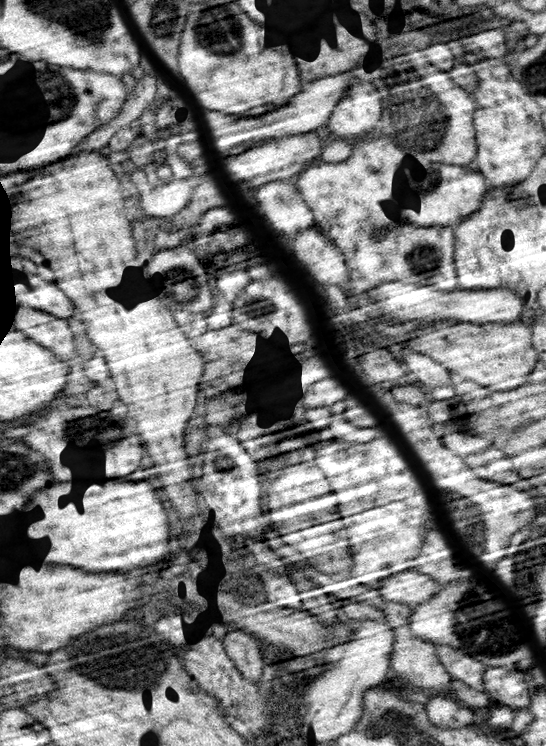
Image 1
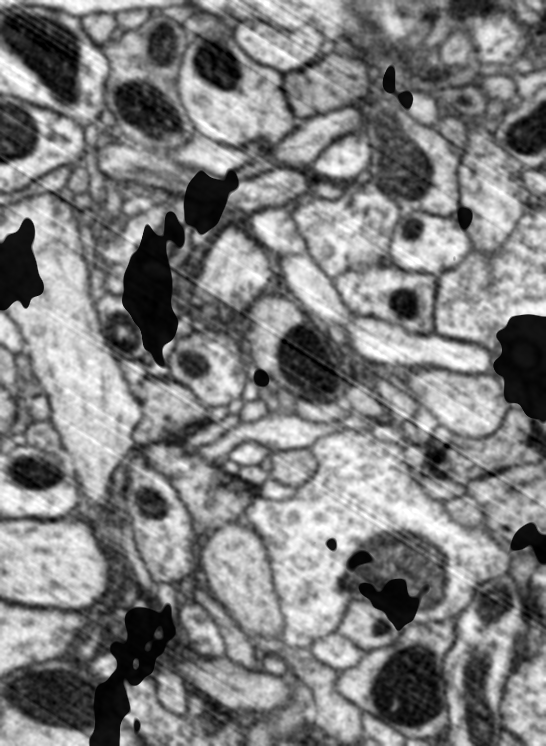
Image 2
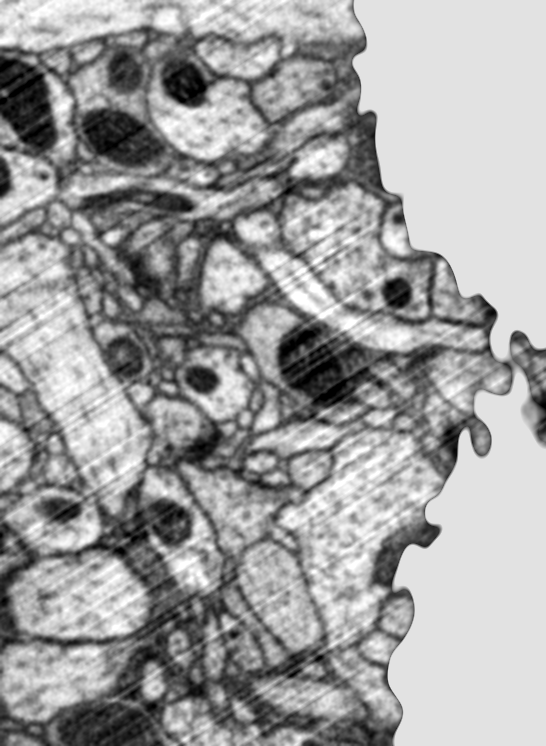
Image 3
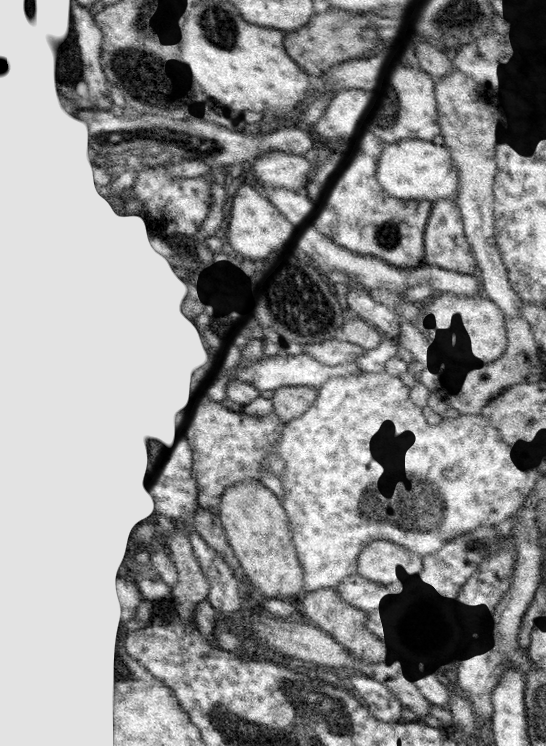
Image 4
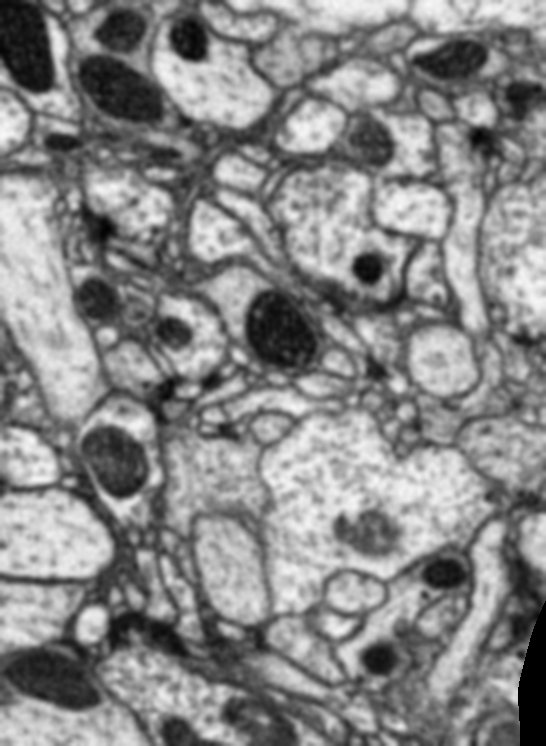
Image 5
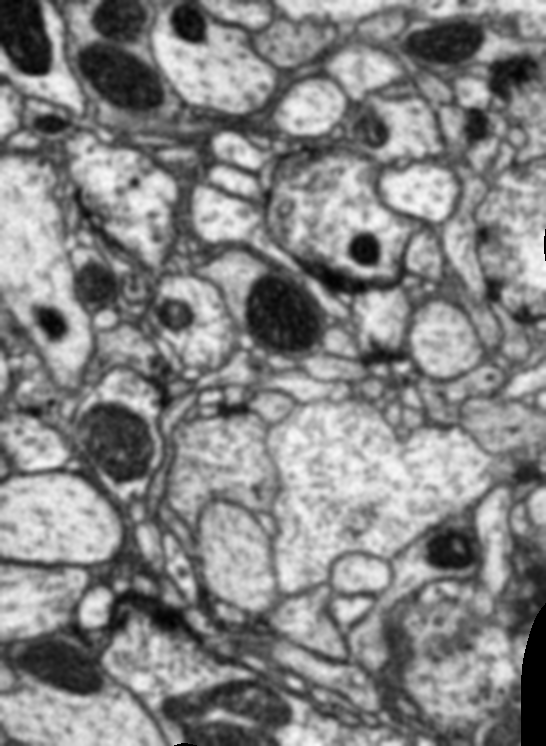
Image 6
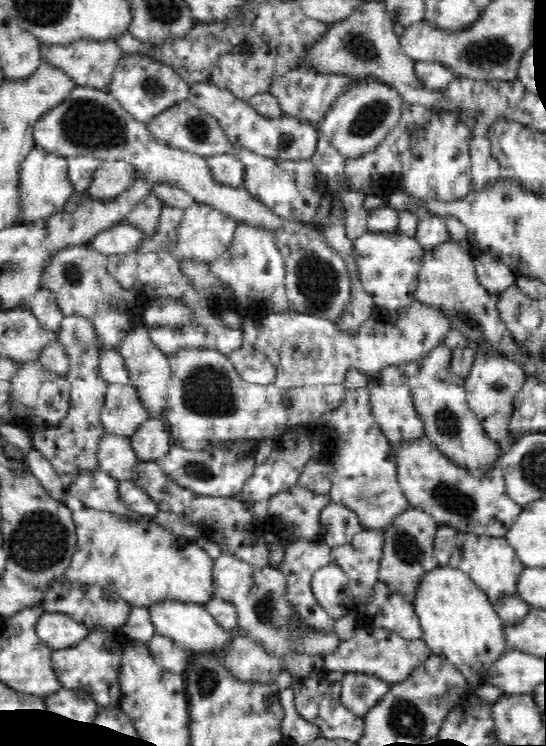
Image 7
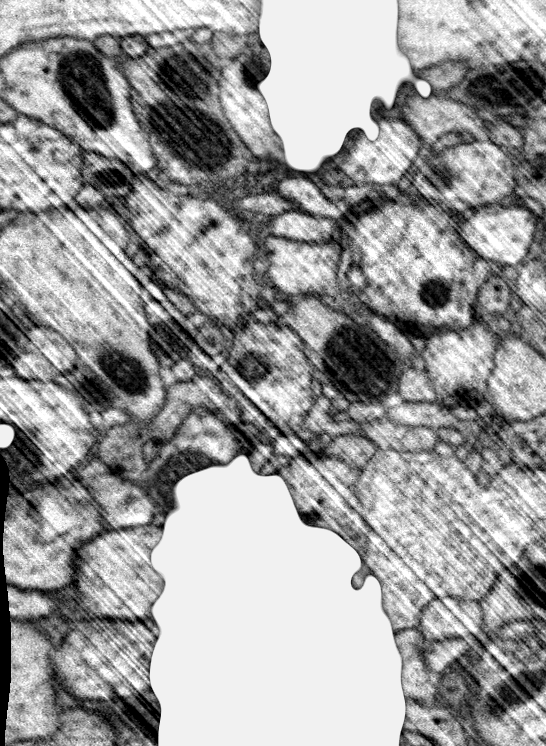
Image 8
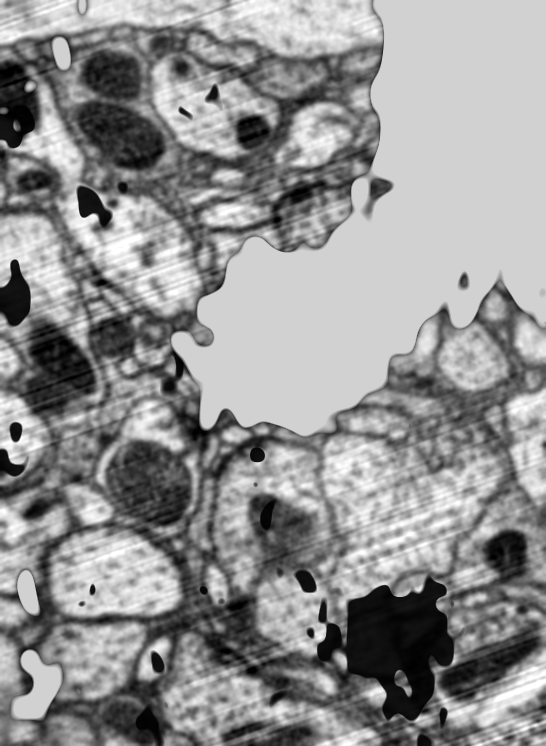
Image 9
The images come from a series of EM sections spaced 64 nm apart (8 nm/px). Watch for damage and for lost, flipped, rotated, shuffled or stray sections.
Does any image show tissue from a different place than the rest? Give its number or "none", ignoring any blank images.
7

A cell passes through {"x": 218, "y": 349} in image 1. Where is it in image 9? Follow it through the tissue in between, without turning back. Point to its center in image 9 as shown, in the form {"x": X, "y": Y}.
{"x": 124, "y": 392}

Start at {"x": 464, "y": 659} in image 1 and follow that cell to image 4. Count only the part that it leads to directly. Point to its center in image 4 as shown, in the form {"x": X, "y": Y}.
{"x": 432, "y": 686}

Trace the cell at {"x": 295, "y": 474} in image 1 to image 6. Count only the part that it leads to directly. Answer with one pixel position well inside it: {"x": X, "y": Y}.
{"x": 237, "y": 553}

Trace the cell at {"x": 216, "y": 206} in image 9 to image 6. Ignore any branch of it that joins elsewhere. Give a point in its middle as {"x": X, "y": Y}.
{"x": 246, "y": 186}

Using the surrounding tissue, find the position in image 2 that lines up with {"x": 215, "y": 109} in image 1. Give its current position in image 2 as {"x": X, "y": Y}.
{"x": 211, "y": 136}

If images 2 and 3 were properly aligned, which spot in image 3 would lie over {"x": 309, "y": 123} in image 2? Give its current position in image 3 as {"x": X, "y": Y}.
{"x": 280, "y": 126}

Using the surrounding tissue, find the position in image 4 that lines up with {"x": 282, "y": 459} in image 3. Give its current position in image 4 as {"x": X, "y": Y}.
{"x": 264, "y": 392}

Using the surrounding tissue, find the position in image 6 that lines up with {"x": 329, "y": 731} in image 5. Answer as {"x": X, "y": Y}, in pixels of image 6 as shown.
{"x": 333, "y": 712}

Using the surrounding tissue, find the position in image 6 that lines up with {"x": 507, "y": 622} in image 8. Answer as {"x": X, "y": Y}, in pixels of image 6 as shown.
{"x": 422, "y": 580}

